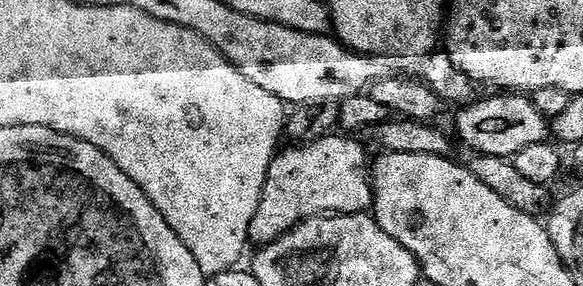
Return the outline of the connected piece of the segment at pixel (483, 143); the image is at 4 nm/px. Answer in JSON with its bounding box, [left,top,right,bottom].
[456,93,551,158]

